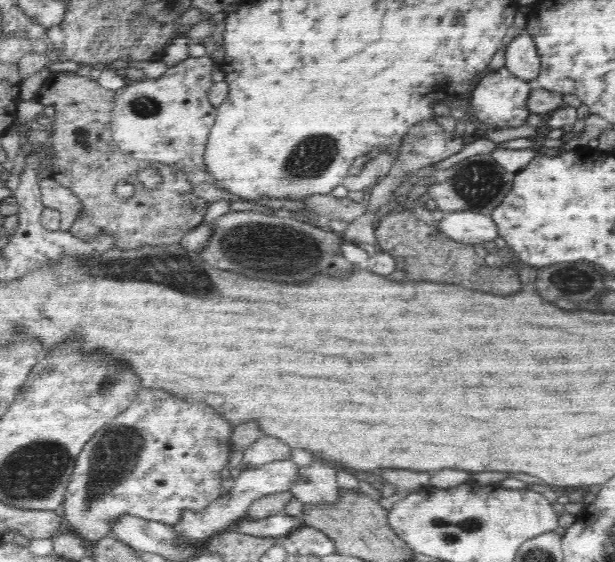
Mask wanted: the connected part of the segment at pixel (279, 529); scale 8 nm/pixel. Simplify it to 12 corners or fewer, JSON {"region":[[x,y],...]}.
{"region":[[281,513],[261,520],[241,520],[245,535],[281,540],[302,526]]}

